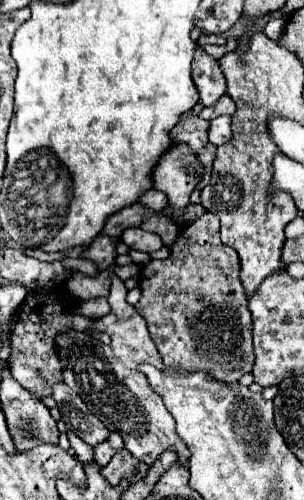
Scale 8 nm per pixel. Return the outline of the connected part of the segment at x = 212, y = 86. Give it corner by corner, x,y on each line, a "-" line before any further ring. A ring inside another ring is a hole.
197,28
191,32
191,37
196,44
195,59
193,59
193,81
201,95
199,101
207,107
207,105
217,103
217,99
225,93
225,77
223,77
219,63
211,55
207,55
197,44
198,38
202,35
200,32
203,31

